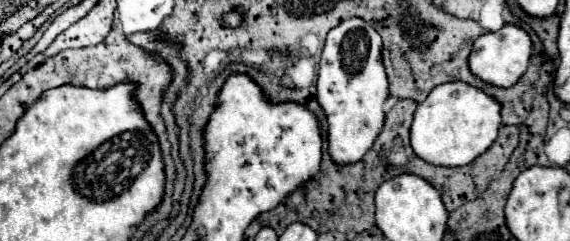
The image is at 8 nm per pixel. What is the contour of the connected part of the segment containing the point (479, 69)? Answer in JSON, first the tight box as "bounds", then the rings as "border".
{"bounds":[469,25,531,89],"border":[[[505,25],[503,29],[495,31],[495,33],[481,35],[475,41],[471,57],[469,57],[469,69],[477,79],[481,79],[489,85],[507,89],[507,87],[515,85],[519,81],[519,77],[525,73],[525,69],[529,65],[529,57],[531,57],[531,39],[529,39],[529,35],[521,27]]]}

